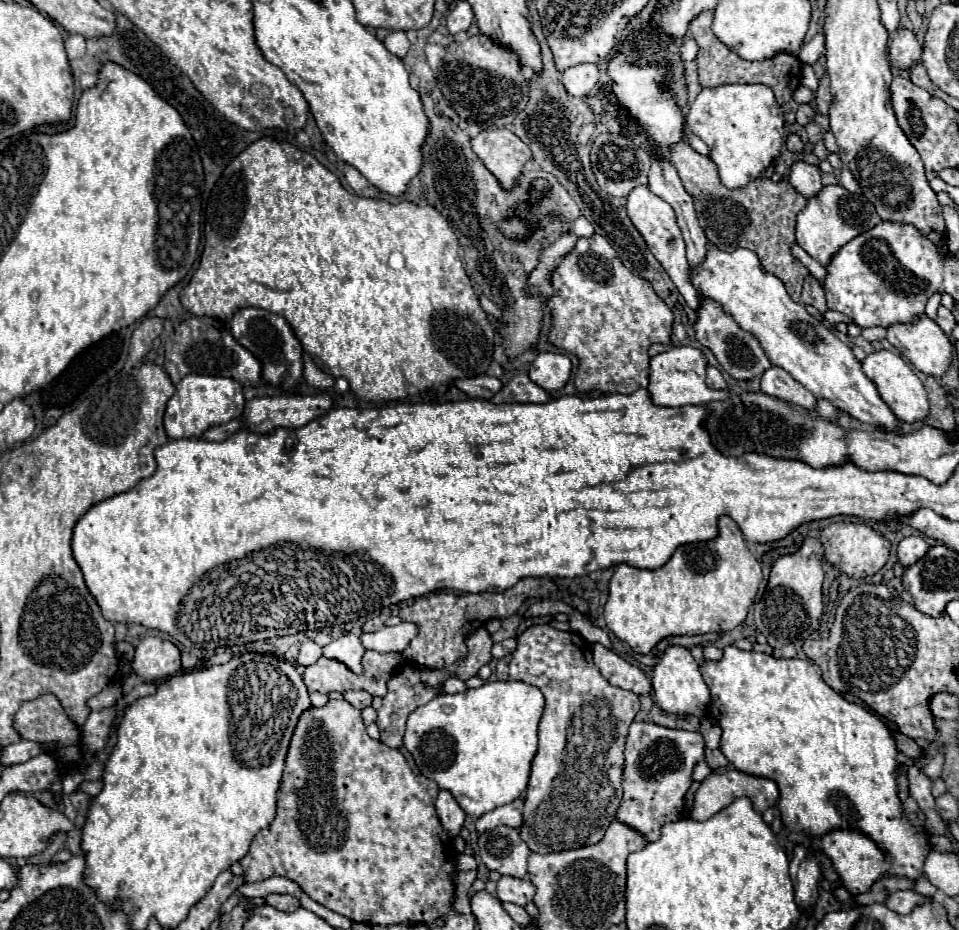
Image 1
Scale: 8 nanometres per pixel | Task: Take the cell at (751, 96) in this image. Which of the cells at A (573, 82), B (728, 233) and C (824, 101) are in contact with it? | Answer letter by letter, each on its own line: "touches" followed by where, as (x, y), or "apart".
A: apart
B: touches (721, 181)
C: apart

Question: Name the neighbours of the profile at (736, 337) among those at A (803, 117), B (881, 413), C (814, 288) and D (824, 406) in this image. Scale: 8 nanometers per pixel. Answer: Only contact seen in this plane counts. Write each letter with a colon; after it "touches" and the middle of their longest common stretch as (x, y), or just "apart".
A: apart
B: touches (740, 327)
C: apart
D: apart

